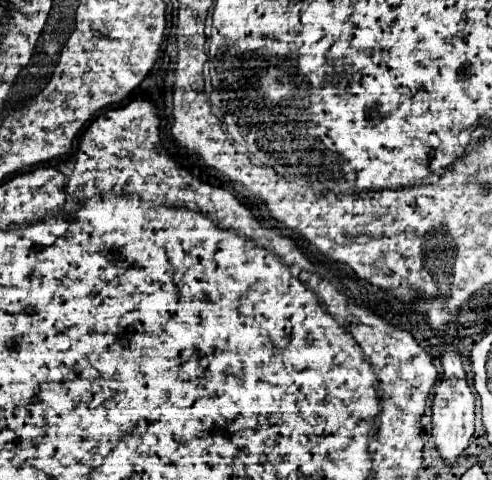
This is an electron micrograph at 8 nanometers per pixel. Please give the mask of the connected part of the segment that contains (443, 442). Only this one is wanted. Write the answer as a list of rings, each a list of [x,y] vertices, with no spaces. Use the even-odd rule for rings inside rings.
[[[446,340],[442,342],[442,346],[444,346],[444,352],[442,352],[440,360],[442,360],[444,376],[442,376],[440,384],[436,386],[436,396],[434,396],[434,404],[432,404],[432,438],[436,442],[440,456],[446,462],[454,464],[456,458],[466,450],[468,440],[474,434],[474,406],[476,406],[474,402],[476,400],[474,400],[474,394],[466,382],[462,356]]]

